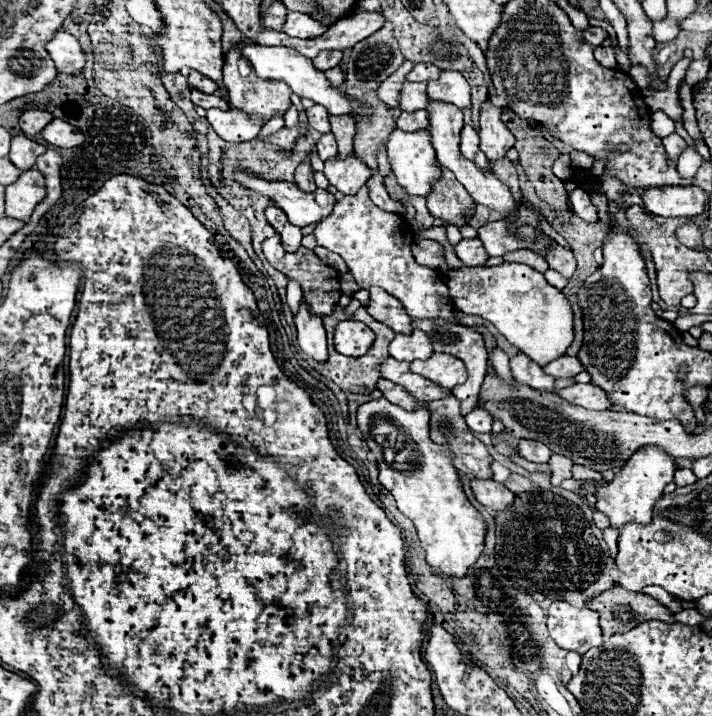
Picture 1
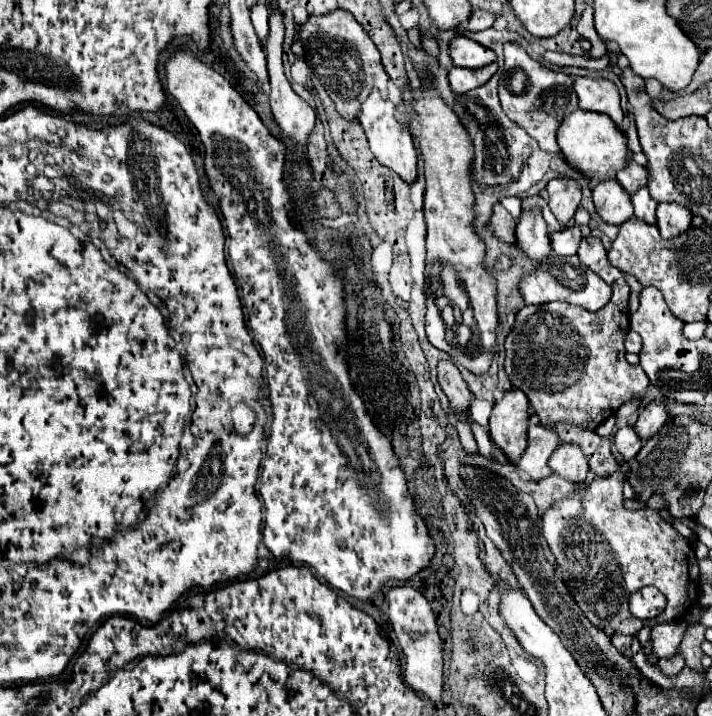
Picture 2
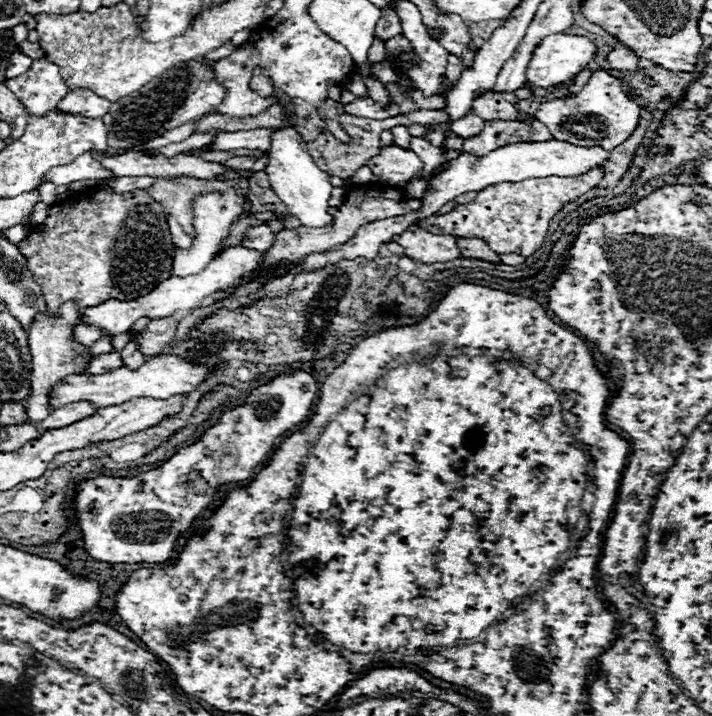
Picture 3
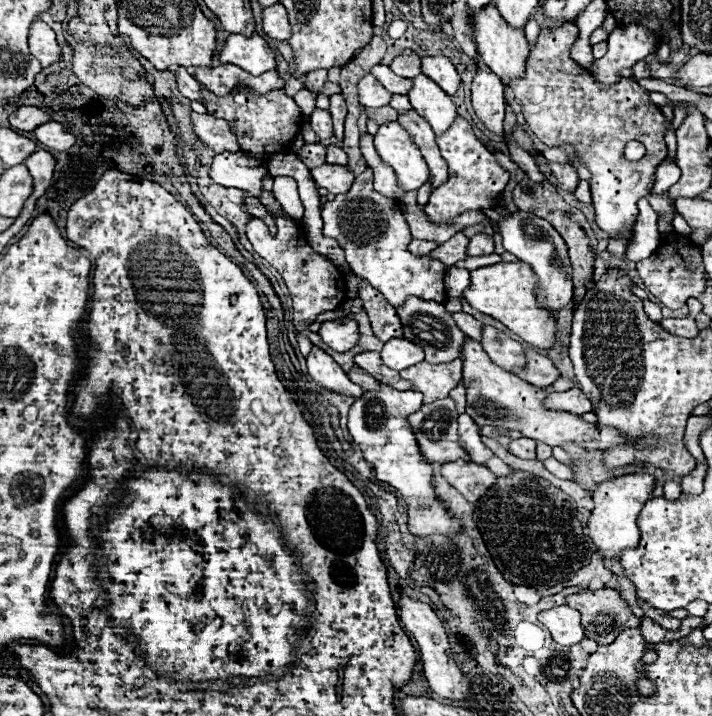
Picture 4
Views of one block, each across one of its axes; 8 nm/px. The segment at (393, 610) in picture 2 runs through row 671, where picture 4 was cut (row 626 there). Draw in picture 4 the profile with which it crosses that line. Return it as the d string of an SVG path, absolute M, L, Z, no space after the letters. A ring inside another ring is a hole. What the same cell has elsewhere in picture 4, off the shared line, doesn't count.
M402 594L400 596L400 622L416 638L420 662L424 666L424 676L430 682L430 688L438 696L442 696L442 698L450 698L450 700L464 700L464 698L468 698L470 696L470 682L462 674L462 670L456 666L456 662L450 658L450 646L448 646L448 638L446 638L442 620L434 614L432 606Z

